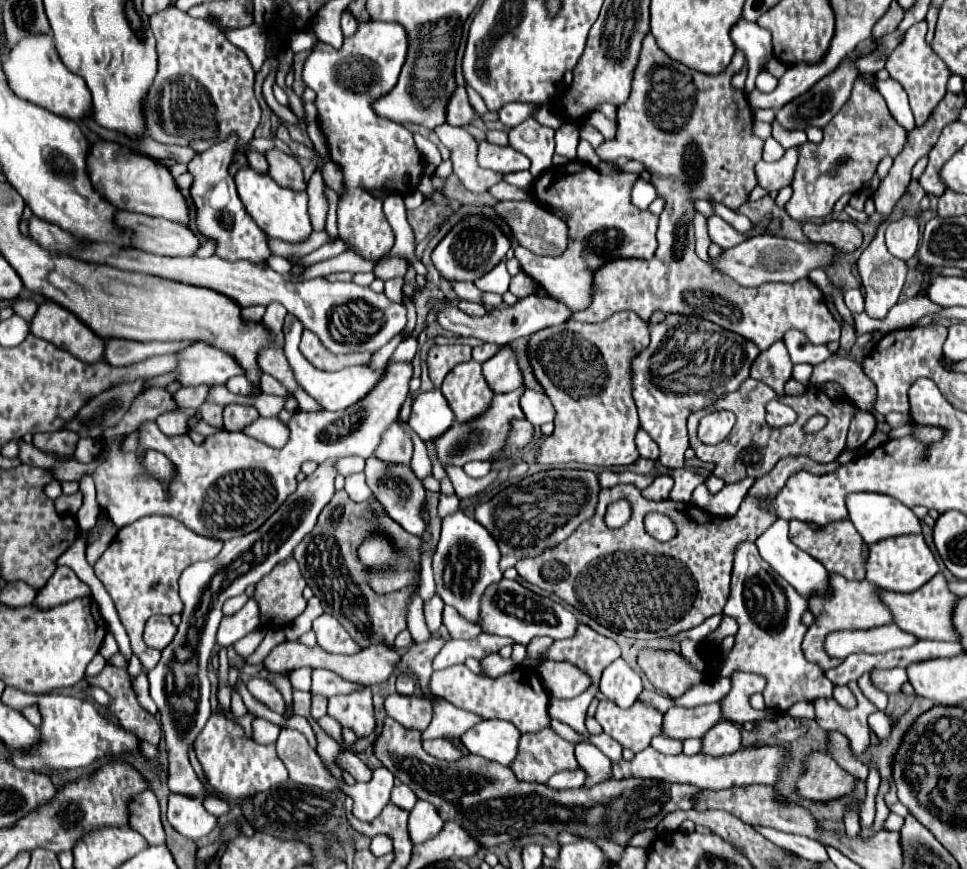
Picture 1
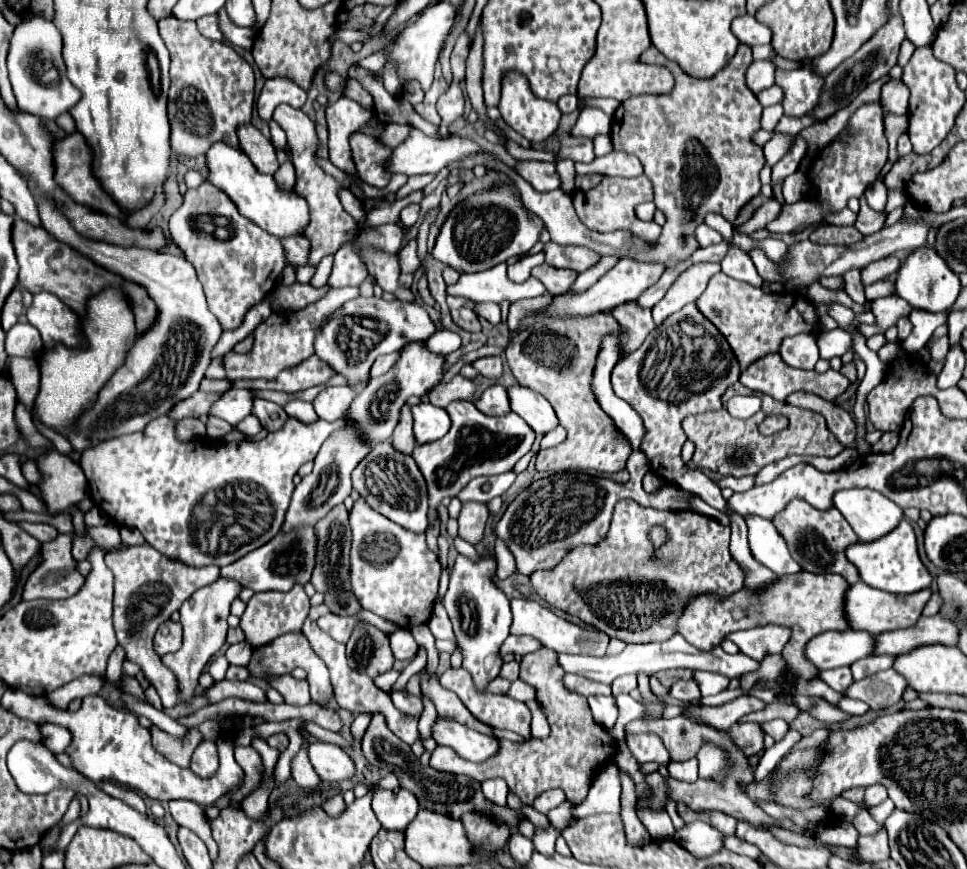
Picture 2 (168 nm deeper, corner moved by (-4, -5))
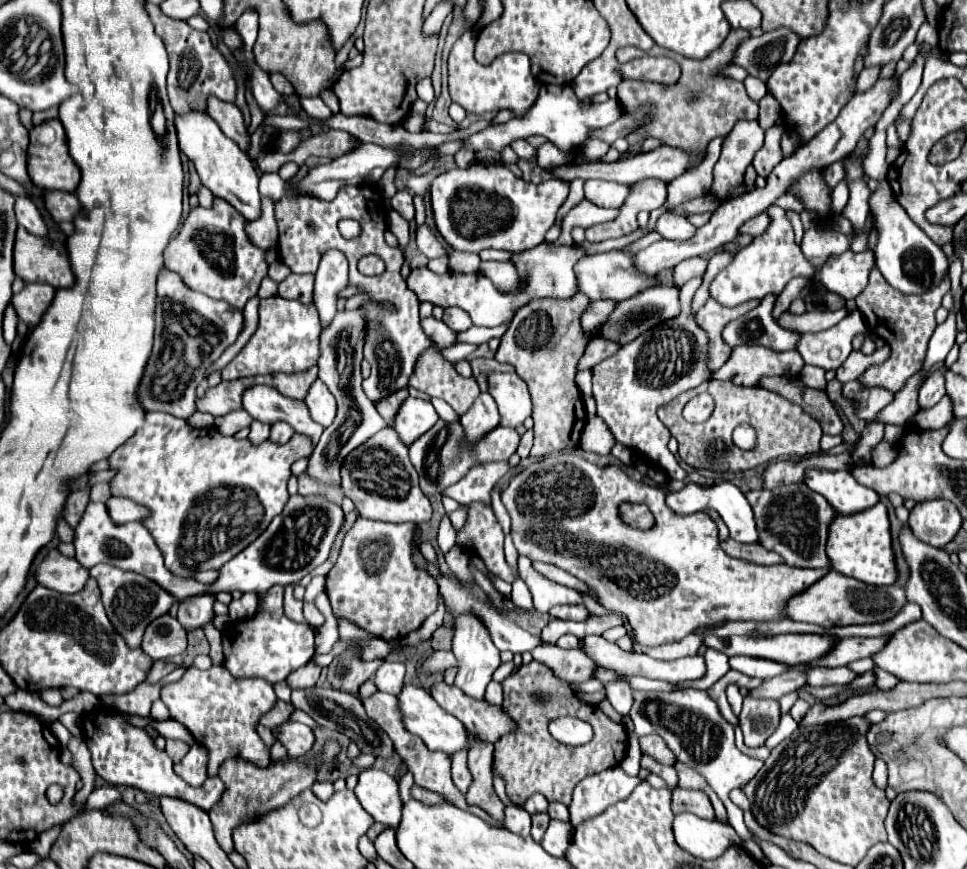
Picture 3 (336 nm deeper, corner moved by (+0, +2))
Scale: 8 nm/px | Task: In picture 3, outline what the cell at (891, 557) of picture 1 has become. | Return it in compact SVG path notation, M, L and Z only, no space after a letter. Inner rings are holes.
M878 503L862 513L836 515L828 529L826 555L830 557L832 571L838 571L846 577L854 577L866 585L892 585L896 581L896 565L892 555L886 505Z

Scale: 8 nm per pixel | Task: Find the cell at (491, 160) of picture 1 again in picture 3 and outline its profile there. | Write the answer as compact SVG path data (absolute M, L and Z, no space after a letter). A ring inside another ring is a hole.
M660 147L656 151L648 151L648 153L642 153L634 159L628 159L628 161L614 161L614 163L588 163L588 165L578 165L578 167L558 167L552 171L554 177L558 179L566 179L566 181L572 181L576 177L582 177L582 179L606 179L606 181L618 181L618 183L636 183L636 181L642 181L642 179L648 179L648 177L654 177L654 179L662 179L664 183L672 183L676 177L680 177L682 173L686 173L694 163L702 161L708 153L702 151L702 153L684 153L684 149L674 149L674 147Z

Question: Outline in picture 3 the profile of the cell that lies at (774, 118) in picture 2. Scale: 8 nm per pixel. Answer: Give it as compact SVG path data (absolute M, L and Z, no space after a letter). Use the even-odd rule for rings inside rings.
M766 95L762 101L760 101L760 117L758 117L758 123L762 129L768 129L772 127L780 117L780 105L774 97Z

